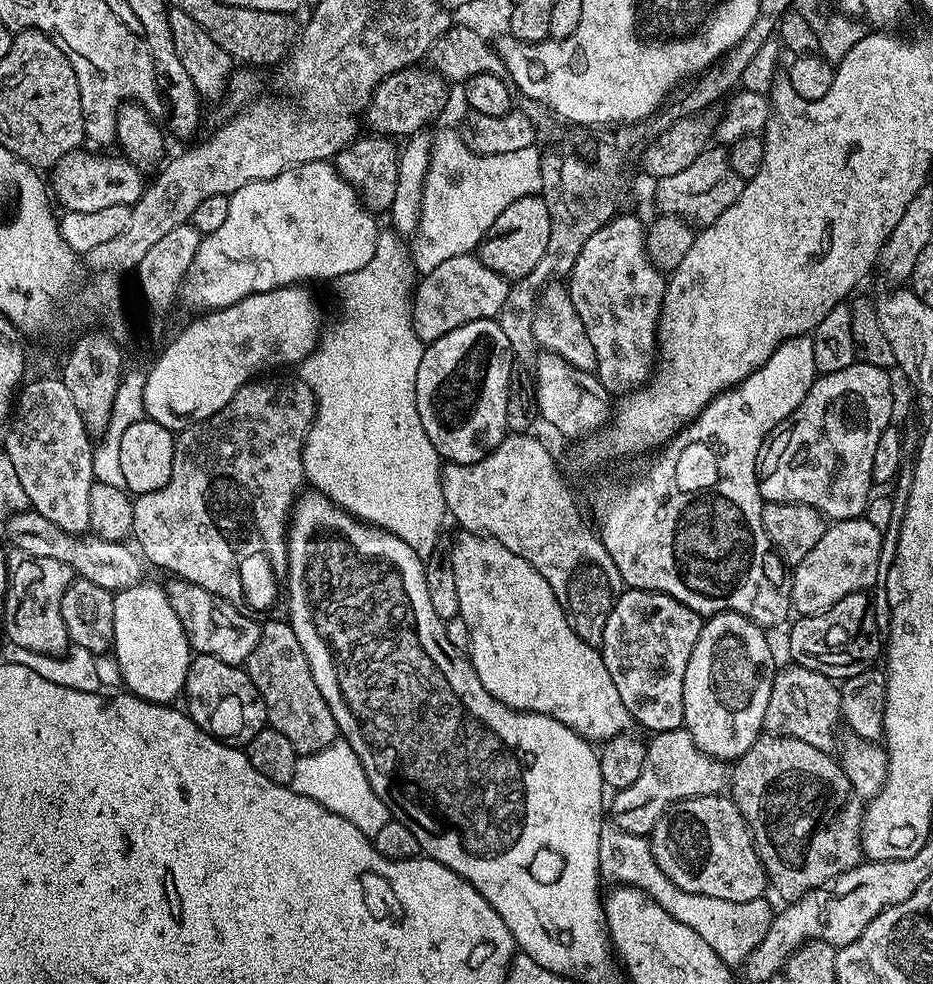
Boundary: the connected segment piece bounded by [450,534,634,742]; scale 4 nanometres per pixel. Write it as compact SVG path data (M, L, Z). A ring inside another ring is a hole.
M464 534L462 536L461 540L453 548L450 548L450 555L454 570L454 586L458 586L459 615L465 620L469 630L470 663L478 674L478 682L482 682L482 686L486 686L488 693L498 702L515 708L518 712L537 712L543 716L554 718L558 722L570 726L579 736L589 742L603 742L614 738L619 732L629 731L634 724L632 715L626 710L626 705L622 703L622 697L618 694L618 686L614 686L614 678L610 678L610 670L606 670L606 662L600 656L599 647L578 638L578 634L572 629L566 618L564 608L558 602L554 590L550 590L550 582L546 582L546 578L542 578L542 574L538 574L538 570L534 570L534 566L530 566L530 562L526 562L518 554L506 550L506 546L502 546L502 542L480 534Z

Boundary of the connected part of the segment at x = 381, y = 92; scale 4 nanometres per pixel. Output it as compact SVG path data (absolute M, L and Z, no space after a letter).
M428 66L403 68L390 74L372 91L366 109L366 124L373 133L392 138L407 138L425 131L431 120L436 120L448 104L449 81Z

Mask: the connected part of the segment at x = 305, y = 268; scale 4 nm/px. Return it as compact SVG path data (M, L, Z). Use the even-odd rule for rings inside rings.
M315 160L314 162L299 164L297 168L287 168L282 174L278 174L269 180L250 182L239 188L237 192L233 192L228 197L228 201L230 202L230 210L226 213L222 227L219 230L214 230L214 234L204 236L201 239L198 250L184 274L184 279L178 285L178 300L181 300L188 308L215 310L230 306L255 292L269 292L275 288L286 288L299 285L301 282L312 282L308 280L328 280L328 282L332 282L335 281L337 276L345 276L354 270L362 270L362 266L366 266L366 262L370 262L370 258L374 258L376 253L378 227L376 228L375 218L371 216L373 213L370 211L369 205L365 203L352 184L346 182L346 178L342 178L342 174L336 168L335 163L327 160Z

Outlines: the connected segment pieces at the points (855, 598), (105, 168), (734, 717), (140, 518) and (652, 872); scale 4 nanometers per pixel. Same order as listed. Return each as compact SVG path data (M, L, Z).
M855 592L854 594L846 594L846 598L842 598L842 602L834 602L834 606L830 606L830 610L826 610L822 614L814 614L813 616L800 616L792 624L792 629L788 632L788 652L792 655L790 658L792 664L800 664L804 668L809 668L815 672L821 672L823 676L830 676L837 681L843 682L849 680L854 674L862 674L868 668L873 667L877 663L876 659L882 656L882 629L876 621L876 606L873 597L868 592Z
M77 150L62 157L50 169L50 192L55 203L69 212L89 212L103 210L109 206L126 206L131 208L142 198L146 187L146 176L139 168L135 168L123 155L99 156L96 152Z
M716 612L704 620L702 630L698 634L698 642L694 642L694 654L690 654L690 662L686 662L683 727L687 728L697 746L716 760L739 760L764 732L766 702L770 702L774 675L772 648L768 645L764 632L765 629L761 625L742 614Z
M256 378L243 384L234 394L234 398L230 398L230 402L226 402L226 406L222 406L222 410L218 410L218 414L197 424L192 424L189 428L183 428L176 436L172 473L166 486L154 490L150 494L136 496L132 501L134 510L132 536L134 541L136 540L135 547L138 549L139 555L151 567L153 564L156 568L165 568L166 571L172 572L168 574L173 577L202 586L202 590L210 590L210 594L228 600L241 610L247 609L252 614L266 611L275 602L276 595L279 592L281 595L282 581L288 575L288 522L292 514L292 506L296 503L296 497L300 495L306 484L302 466L302 450L304 449L304 437L308 435L308 428L316 416L316 396L312 392L312 388L306 386L304 380L299 378L293 378L293 380L264 379L268 378Z
M605 826L600 832L600 841L598 842L598 862L600 863L600 875L605 881L616 880L612 882L620 886L643 888L650 898L654 898L658 902L658 906L662 906L662 910L666 910L666 914L678 918L678 922L686 922L686 926L690 926L690 930L694 930L694 934L702 934L702 938L706 938L706 942L710 942L710 950L714 950L714 954L718 954L721 962L729 966L743 965L744 959L753 952L758 942L762 942L766 930L772 924L774 908L767 904L767 899L726 902L722 898L710 898L706 894L690 894L686 890L678 890L678 886L674 886L674 882L670 882L670 878L666 878L666 874L662 874L662 870L658 870L658 862L654 862L652 845L648 836L630 834L615 826Z

